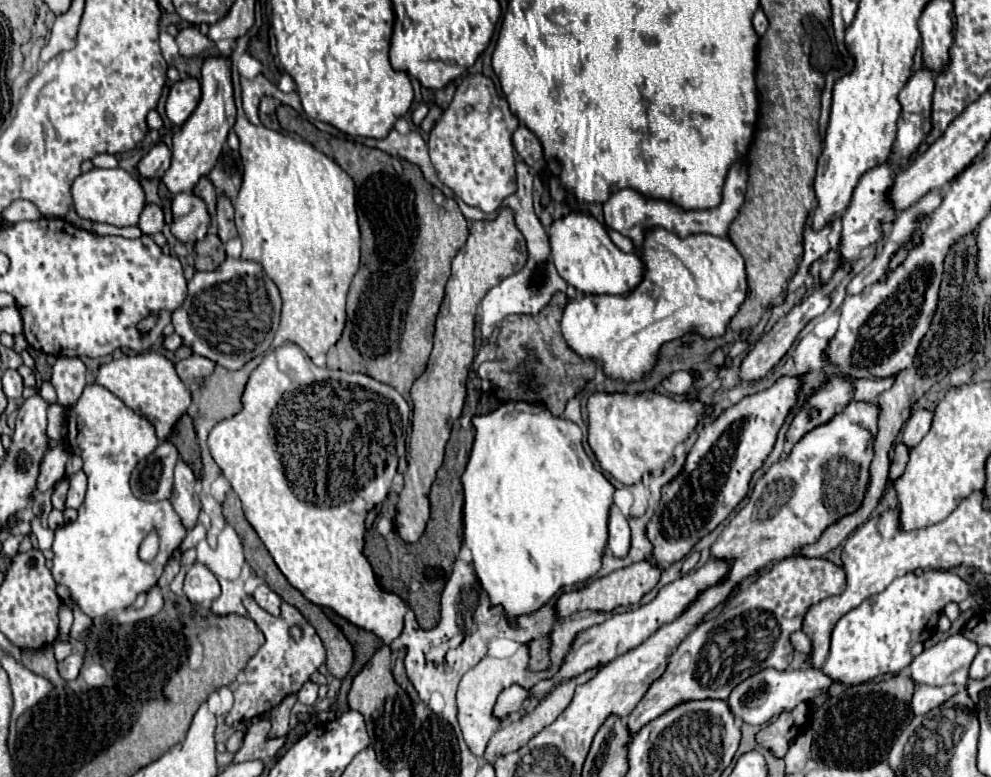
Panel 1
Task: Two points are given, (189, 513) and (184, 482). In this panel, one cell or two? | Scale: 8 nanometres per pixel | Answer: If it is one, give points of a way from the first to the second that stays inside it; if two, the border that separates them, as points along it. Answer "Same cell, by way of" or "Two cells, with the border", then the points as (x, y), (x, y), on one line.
Same cell, by way of (184, 492)

